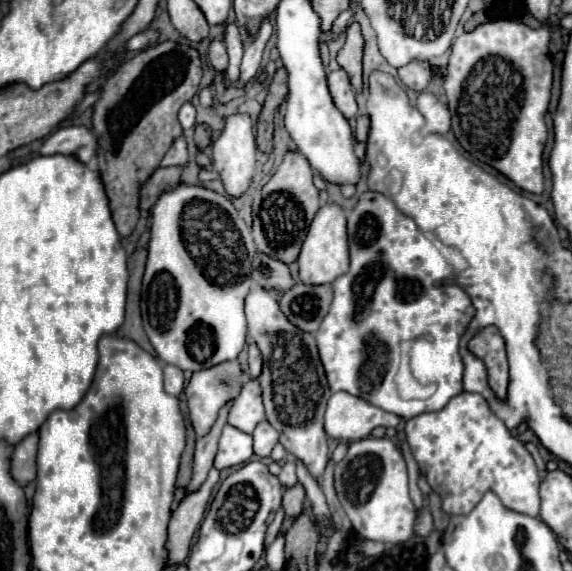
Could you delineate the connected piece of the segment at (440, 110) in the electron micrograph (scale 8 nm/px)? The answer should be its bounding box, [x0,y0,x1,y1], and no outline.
[416,92,450,134]

